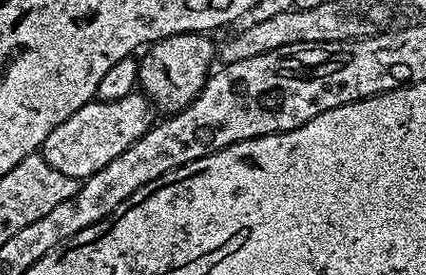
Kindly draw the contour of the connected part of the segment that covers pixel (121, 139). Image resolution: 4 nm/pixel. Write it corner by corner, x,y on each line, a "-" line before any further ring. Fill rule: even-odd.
133,93
119,100
91,101
85,103
68,121
56,125
43,141
40,153
52,169
68,173
68,177
79,181
92,173
104,169
108,161
116,161
124,149
128,149
152,126
152,104
145,95

